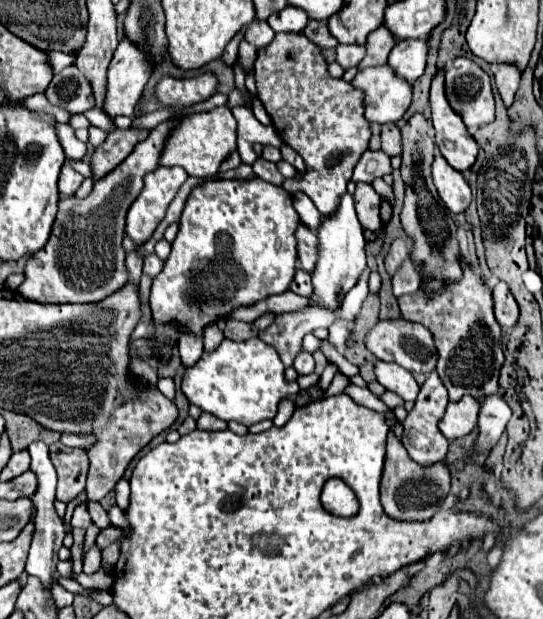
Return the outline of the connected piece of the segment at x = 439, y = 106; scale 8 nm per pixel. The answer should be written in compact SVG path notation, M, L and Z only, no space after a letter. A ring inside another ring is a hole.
M443 70L437 72L431 84L431 122L435 128L435 144L457 172L469 170L477 160L477 142L469 136L463 120L447 104L443 90Z

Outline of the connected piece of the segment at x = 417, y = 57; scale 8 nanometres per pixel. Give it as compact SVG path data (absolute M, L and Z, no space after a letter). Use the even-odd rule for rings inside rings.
M401 40L389 54L389 66L407 82L415 82L425 72L427 50L423 40Z

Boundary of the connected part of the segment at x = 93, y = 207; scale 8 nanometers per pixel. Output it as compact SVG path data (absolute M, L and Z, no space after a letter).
M177 118L151 130L149 138L139 142L135 150L119 164L119 168L95 180L95 186L87 198L71 196L59 200L59 212L49 242L39 252L31 254L25 264L25 280L19 286L19 294L23 298L39 304L55 304L55 278L91 278L89 286L81 290L85 292L81 294L81 300L99 302L111 292L117 292L129 280L125 268L125 250L121 244L125 234L125 216L143 188L143 176L159 166L163 144L175 122Z

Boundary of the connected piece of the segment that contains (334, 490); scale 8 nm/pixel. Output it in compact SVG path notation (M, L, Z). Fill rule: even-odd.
M331 478L325 482L321 492L321 504L327 512L343 518L355 516L359 510L359 500L355 492L339 478Z

